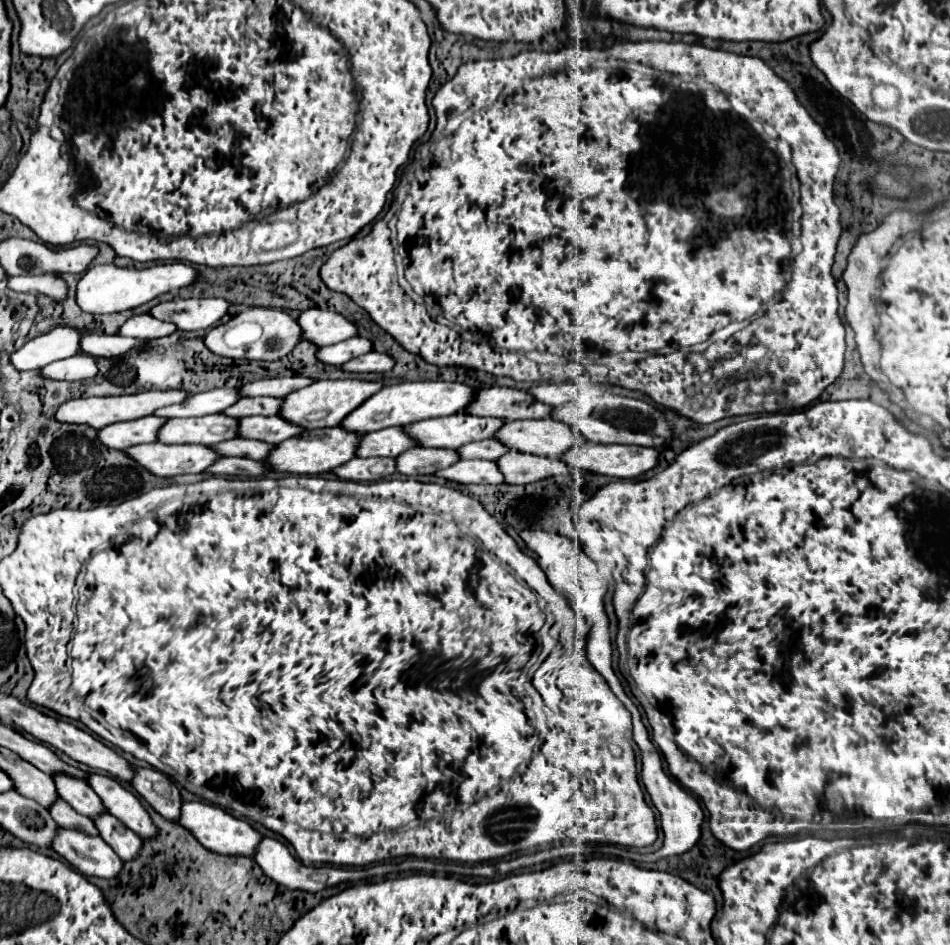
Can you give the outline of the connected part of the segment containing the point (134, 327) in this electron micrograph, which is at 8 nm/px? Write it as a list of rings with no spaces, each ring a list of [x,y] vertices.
[[[134,315],[124,325],[120,325],[118,335],[136,337],[136,339],[156,339],[156,337],[166,337],[174,331],[176,331],[174,325],[166,325],[164,321],[156,321],[154,317],[148,315]]]

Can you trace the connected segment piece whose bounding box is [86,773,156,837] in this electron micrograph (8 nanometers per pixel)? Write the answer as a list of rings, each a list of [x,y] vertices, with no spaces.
[[[88,773],[86,783],[94,789],[94,793],[102,799],[104,809],[120,819],[128,829],[132,829],[138,837],[152,837],[156,835],[156,827],[148,817],[146,809],[138,801],[138,797],[126,791],[116,779],[108,775]]]

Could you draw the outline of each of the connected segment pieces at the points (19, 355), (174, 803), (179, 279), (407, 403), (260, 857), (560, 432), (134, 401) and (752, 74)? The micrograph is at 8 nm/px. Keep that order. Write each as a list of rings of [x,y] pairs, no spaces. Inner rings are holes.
[[[56,327],[54,331],[30,339],[18,351],[10,355],[10,363],[16,371],[34,371],[44,365],[72,357],[80,351],[82,333],[72,327]]]
[[[134,767],[134,777],[130,785],[136,789],[140,797],[152,805],[156,813],[162,817],[176,821],[176,813],[180,813],[180,793],[178,787],[160,771],[156,769],[144,769],[144,767]]]
[[[160,263],[148,269],[134,267],[116,267],[116,265],[96,265],[90,267],[76,287],[76,301],[86,313],[120,313],[126,309],[134,309],[142,303],[152,301],[168,291],[178,291],[198,279],[198,273],[184,263]]]
[[[408,381],[382,387],[372,399],[364,401],[348,417],[344,417],[340,427],[348,429],[350,433],[372,433],[386,427],[404,427],[412,421],[454,415],[460,413],[464,405],[468,405],[468,401],[472,401],[472,393],[476,393],[476,389],[462,383],[446,383],[446,381]]]
[[[262,837],[262,841],[256,847],[254,861],[272,881],[288,889],[302,889],[302,891],[316,893],[331,887],[328,886],[330,865],[306,867],[304,863],[300,863],[290,855],[286,845],[282,845],[272,837]]]
[[[552,419],[508,421],[496,431],[494,439],[508,449],[552,459],[558,459],[574,443],[582,443],[582,437],[578,433],[572,433],[568,425],[560,425]]]
[[[172,389],[172,391],[142,391],[142,393],[134,393],[134,395],[120,395],[120,397],[82,397],[82,399],[72,399],[72,401],[62,403],[54,417],[60,423],[88,425],[92,429],[100,429],[100,427],[106,427],[110,423],[130,421],[130,419],[140,419],[146,415],[152,415],[154,409],[180,403],[186,397],[188,397],[188,393],[176,391],[176,389]]]
[[[564,2],[564,10],[565,10],[565,15],[566,15],[566,16],[567,16],[567,18],[568,18],[568,19],[569,19],[569,20],[570,20],[570,21],[571,21],[571,23],[572,23],[572,24],[571,24],[571,28],[568,28],[568,27],[563,27],[563,28],[560,28],[560,29],[558,29],[558,30],[556,30],[556,31],[554,31],[554,32],[552,32],[552,33],[550,33],[550,34],[549,34],[549,35],[547,35],[547,36],[546,36],[546,37],[545,37],[545,38],[544,38],[544,39],[543,39],[543,40],[541,40],[541,41],[540,41],[540,42],[535,42],[535,43],[533,43],[533,44],[530,44],[530,45],[531,45],[531,46],[530,46],[530,48],[529,48],[529,49],[528,49],[528,50],[524,50],[524,51],[522,51],[522,52],[521,52],[521,53],[518,53],[518,55],[514,55],[514,57],[510,57],[510,58],[500,58],[500,59],[492,59],[492,60],[479,60],[479,61],[470,61],[470,63],[464,63],[464,65],[460,65],[460,69],[458,69],[458,73],[456,73],[456,75],[454,75],[454,77],[452,77],[452,79],[450,79],[450,81],[448,81],[448,83],[446,83],[446,85],[442,85],[442,87],[440,87],[440,89],[438,89],[438,93],[436,93],[436,95],[434,95],[434,99],[432,99],[432,105],[434,105],[434,109],[435,109],[435,111],[436,111],[436,117],[437,117],[437,123],[436,123],[436,128],[435,128],[435,130],[434,130],[434,132],[433,132],[433,137],[434,137],[434,133],[435,133],[435,134],[437,134],[437,135],[438,135],[438,134],[440,134],[440,133],[442,133],[442,132],[443,132],[443,130],[444,130],[444,128],[445,128],[445,126],[446,126],[446,121],[448,121],[448,119],[450,119],[450,117],[454,117],[454,115],[462,115],[462,113],[466,113],[466,111],[468,111],[468,109],[472,109],[472,107],[474,107],[474,115],[472,115],[472,117],[468,117],[468,119],[466,119],[466,121],[464,121],[464,123],[460,123],[460,127],[458,127],[458,129],[456,129],[456,131],[454,131],[454,137],[452,137],[452,135],[448,135],[448,137],[444,137],[444,141],[434,141],[434,143],[432,143],[432,145],[430,145],[430,153],[432,153],[432,161],[430,161],[430,165],[428,165],[428,167],[420,167],[420,169],[416,169],[416,171],[414,171],[414,181],[412,181],[412,185],[410,185],[410,191],[408,191],[408,197],[406,197],[406,199],[404,199],[404,203],[402,203],[402,207],[400,207],[400,211],[398,211],[398,223],[396,223],[396,233],[398,233],[398,241],[397,241],[397,239],[396,239],[396,238],[394,238],[394,239],[393,239],[393,244],[394,244],[394,245],[395,245],[395,246],[396,246],[396,245],[398,245],[398,244],[397,244],[397,243],[395,243],[395,242],[398,242],[398,243],[400,243],[400,245],[402,245],[402,247],[404,247],[404,251],[406,251],[406,255],[408,255],[408,263],[406,263],[406,266],[405,266],[405,260],[404,260],[404,259],[403,259],[403,258],[402,258],[402,257],[401,257],[401,256],[400,256],[400,255],[395,255],[395,262],[396,262],[396,265],[394,265],[394,259],[392,259],[392,257],[394,257],[394,251],[392,251],[392,245],[390,245],[390,229],[388,229],[388,221],[390,221],[390,220],[391,220],[391,219],[392,219],[392,217],[394,217],[394,216],[395,216],[395,214],[396,214],[396,212],[397,212],[397,210],[398,210],[398,209],[399,209],[399,206],[397,206],[397,205],[396,205],[396,204],[394,204],[394,205],[392,205],[392,207],[391,207],[391,208],[390,208],[390,209],[389,209],[389,211],[388,211],[388,212],[387,212],[387,214],[386,214],[386,215],[385,215],[385,217],[384,217],[384,219],[380,219],[380,221],[378,221],[378,223],[376,223],[376,225],[374,225],[374,227],[372,227],[372,231],[370,231],[370,233],[368,233],[368,235],[366,235],[366,237],[360,237],[360,239],[352,239],[352,241],[350,241],[350,243],[346,243],[346,245],[344,245],[344,247],[340,247],[340,249],[336,249],[336,251],[334,251],[334,253],[332,253],[332,255],[330,255],[330,257],[328,257],[328,261],[326,261],[326,263],[324,263],[324,265],[322,265],[322,267],[320,267],[320,277],[322,277],[322,281],[324,281],[324,285],[326,285],[326,287],[328,287],[328,289],[332,289],[332,291],[338,291],[338,293],[344,293],[344,295],[348,295],[348,297],[352,297],[352,301],[354,301],[354,303],[356,303],[356,305],[358,305],[358,307],[362,307],[362,309],[364,309],[364,311],[368,311],[368,315],[370,315],[370,317],[372,317],[372,321],[374,321],[374,323],[376,323],[376,325],[378,325],[378,327],[382,327],[382,329],[384,329],[384,331],[386,331],[386,333],[388,333],[388,335],[392,335],[392,337],[394,337],[394,339],[396,339],[396,343],[398,343],[398,345],[402,345],[402,347],[404,347],[404,349],[406,349],[406,351],[410,351],[410,353],[414,353],[414,355],[418,355],[418,357],[422,357],[422,359],[424,359],[424,361],[426,361],[426,363],[432,363],[432,365],[440,365],[440,367],[444,367],[444,365],[446,365],[446,367],[464,367],[464,369],[474,369],[474,371],[484,371],[484,373],[490,373],[490,375],[504,375],[504,377],[512,377],[512,379],[514,379],[514,381],[530,381],[530,383],[540,383],[540,381],[552,381],[552,379],[566,379],[566,381],[572,381],[572,383],[574,383],[574,385],[582,385],[582,383],[610,383],[610,385],[618,385],[618,387],[624,387],[624,389],[630,389],[630,391],[640,391],[640,393],[644,393],[644,395],[648,395],[648,397],[650,397],[650,399],[652,399],[652,401],[654,401],[654,403],[656,403],[656,405],[660,405],[660,407],[664,407],[664,409],[672,409],[672,411],[676,411],[676,413],[678,413],[678,415],[682,415],[682,417],[686,417],[686,419],[690,419],[690,421],[692,421],[692,423],[714,423],[714,421],[718,421],[718,419],[724,419],[724,417],[738,417],[738,415],[756,415],[756,413],[780,413],[780,411],[798,411],[798,409],[804,409],[804,407],[808,407],[808,405],[810,405],[810,403],[812,403],[812,401],[814,401],[814,399],[816,399],[816,397],[818,397],[818,395],[820,395],[820,393],[822,393],[822,391],[824,391],[824,389],[826,389],[826,387],[828,387],[828,385],[832,385],[832,383],[834,383],[834,381],[836,381],[836,379],[838,379],[838,377],[840,377],[840,373],[842,373],[842,369],[844,369],[844,358],[845,358],[845,357],[844,357],[844,354],[845,354],[845,351],[846,351],[846,342],[845,342],[845,326],[844,326],[844,324],[843,324],[843,322],[842,322],[842,321],[841,321],[841,319],[840,319],[840,317],[838,317],[838,299],[836,299],[836,295],[838,295],[838,291],[836,291],[836,281],[834,281],[834,279],[832,279],[832,273],[830,273],[830,271],[832,271],[832,263],[834,263],[834,251],[836,251],[836,243],[838,243],[838,239],[840,239],[840,233],[842,233],[842,227],[840,227],[840,209],[838,209],[838,205],[836,205],[836,203],[834,203],[834,189],[832,189],[832,187],[834,187],[834,181],[836,181],[836,173],[838,173],[838,167],[840,167],[840,157],[838,157],[838,149],[836,149],[836,145],[832,145],[832,141],[830,141],[830,139],[828,139],[828,137],[826,137],[826,135],[824,135],[824,131],[822,131],[822,127],[820,127],[820,125],[818,125],[818,123],[816,123],[816,121],[812,121],[812,117],[810,117],[810,113],[808,113],[808,111],[806,111],[806,107],[804,107],[804,105],[802,105],[802,103],[800,103],[800,101],[798,101],[798,97],[796,97],[796,93],[794,93],[794,89],[792,89],[792,85],[790,85],[790,83],[788,83],[788,81],[784,81],[784,79],[782,79],[782,77],[778,77],[778,75],[776,75],[776,73],[774,73],[774,71],[772,71],[772,69],[770,69],[770,67],[768,67],[768,65],[766,65],[766,63],[764,63],[764,61],[760,61],[760,59],[756,59],[756,57],[742,57],[742,55],[736,55],[736,53],[728,53],[728,51],[718,51],[718,49],[708,49],[708,47],[702,47],[702,45],[686,45],[686,43],[670,43],[670,45],[660,45],[660,65],[666,65],[666,67],[664,67],[664,69],[666,69],[666,71],[664,71],[664,73],[658,73],[658,71],[650,71],[650,73],[642,73],[642,71],[638,71],[638,69],[636,69],[636,63],[628,63],[628,62],[631,62],[631,60],[637,60],[637,56],[639,56],[639,57],[640,57],[640,59],[642,59],[642,58],[643,58],[643,56],[651,56],[651,44],[649,44],[649,41],[642,41],[642,42],[636,42],[636,43],[635,43],[635,42],[631,42],[631,41],[617,41],[617,42],[616,42],[616,43],[615,43],[615,44],[614,44],[614,45],[612,45],[612,47],[608,47],[608,48],[604,48],[604,49],[603,49],[603,47],[602,47],[602,48],[597,48],[597,47],[589,47],[589,44],[588,44],[588,41],[586,41],[586,39],[587,39],[587,36],[586,36],[586,34],[585,34],[585,29],[584,29],[584,21],[585,21],[585,17],[584,17],[584,20],[583,20],[583,21],[582,21],[582,23],[577,23],[577,22],[576,22],[576,21],[577,21],[577,18],[578,18],[578,17],[575,17],[575,18],[573,18],[573,17],[572,17],[572,16],[570,16],[570,14],[569,14],[569,13],[568,13],[568,11],[567,11],[567,9],[566,9],[566,6],[565,6],[565,2]],[[549,37],[552,37],[552,41],[553,41],[553,40],[554,40],[554,43],[553,43],[553,45],[552,45],[552,47],[554,47],[554,50],[553,50],[553,51],[548,51],[548,52],[547,52],[547,51],[544,51],[544,50],[542,50],[542,49],[541,49],[541,48],[540,48],[540,46],[539,46],[539,45],[538,45],[538,44],[540,44],[540,43],[541,43],[541,42],[543,42],[543,41],[544,41],[544,40],[545,40],[545,39],[547,39],[547,38],[549,38]],[[772,129],[776,129],[776,131],[778,131],[778,137],[780,137],[780,139],[784,139],[784,141],[788,141],[788,143],[790,143],[790,147],[792,147],[792,157],[794,157],[794,167],[796,167],[796,177],[798,177],[798,181],[800,181],[800,191],[802,191],[802,199],[800,199],[800,203],[802,203],[802,207],[804,207],[804,209],[802,209],[802,213],[804,213],[804,215],[802,215],[802,239],[804,239],[804,243],[806,243],[806,251],[802,251],[802,255],[798,255],[798,257],[796,257],[796,259],[794,259],[794,263],[792,263],[792,281],[790,281],[790,283],[788,283],[788,285],[786,285],[786,279],[784,279],[784,271],[788,271],[788,261],[790,261],[790,221],[788,221],[788,211],[790,211],[790,201],[792,201],[792,187],[790,187],[790,171],[788,171],[788,167],[786,167],[786,165],[782,165],[782,161],[780,161],[780,157],[778,157],[778,153],[776,153],[776,151],[774,151],[774,149],[772,149],[772,147],[770,147],[770,141],[774,141],[774,139],[772,139]],[[676,131],[684,131],[684,149],[680,149],[680,141],[676,141],[676,137],[674,137],[674,133],[676,133]],[[726,191],[740,191],[740,197],[738,197],[738,199],[740,199],[740,201],[738,201],[738,203],[740,203],[740,205],[746,205],[746,207],[740,207],[740,205],[738,205],[738,215],[736,215],[736,217],[734,217],[734,213],[732,213],[732,215],[724,215],[724,211],[722,211],[722,209],[724,209],[724,207],[722,207],[722,205],[724,205],[724,203],[722,203],[722,201],[720,201],[720,203],[718,203],[718,201],[716,201],[716,203],[712,203],[712,201],[710,201],[710,193],[714,193],[714,195],[716,195],[716,199],[718,199],[718,195],[722,195],[722,197],[720,197],[720,199],[724,199],[724,197],[728,197],[728,195],[732,195],[732,193],[726,193]],[[784,285],[786,285],[786,289],[784,289],[784,299],[782,299],[782,301],[778,301],[778,303],[776,303],[776,305],[774,305],[774,317],[772,317],[772,315],[766,315],[766,313],[764,313],[764,315],[760,315],[760,317],[758,317],[758,319],[754,319],[754,321],[752,321],[752,323],[750,323],[750,321],[751,321],[751,320],[752,320],[752,319],[753,319],[753,318],[754,318],[754,316],[755,316],[755,314],[756,314],[756,313],[757,313],[757,315],[759,315],[759,314],[760,314],[760,313],[761,313],[761,309],[762,309],[762,306],[763,306],[763,305],[764,305],[764,303],[768,303],[768,301],[770,301],[770,299],[772,299],[772,297],[774,297],[774,295],[776,295],[776,293],[780,293],[780,291],[782,291],[782,287],[784,287]],[[425,299],[426,299],[426,303],[428,303],[428,301],[432,301],[432,305],[436,305],[436,307],[438,307],[438,313],[440,313],[440,315],[442,315],[442,317],[446,317],[446,319],[448,319],[448,321],[450,321],[450,322],[452,322],[452,323],[454,323],[454,324],[456,324],[456,325],[458,325],[458,329],[452,329],[452,327],[446,327],[446,325],[440,325],[440,323],[436,323],[436,321],[434,321],[434,319],[432,319],[432,317],[430,317],[430,315],[428,315],[428,313],[426,313],[426,307],[424,307],[424,305],[418,305],[418,303],[419,303],[419,304],[424,304],[424,302],[425,302]],[[745,320],[749,320],[749,323],[750,323],[750,324],[749,324],[749,325],[748,325],[748,326],[746,326],[746,327],[745,327],[745,328],[744,328],[744,329],[742,329],[742,330],[740,330],[740,331],[738,331],[738,332],[737,332],[737,333],[736,333],[736,334],[735,334],[735,335],[733,335],[733,336],[732,336],[732,337],[730,337],[730,338],[729,338],[729,339],[728,339],[728,340],[727,340],[727,341],[724,341],[724,342],[723,342],[723,341],[721,341],[721,342],[716,342],[716,343],[713,343],[713,344],[711,344],[711,345],[710,345],[710,346],[709,346],[709,347],[708,347],[708,348],[707,348],[707,349],[706,349],[706,350],[705,350],[705,351],[704,351],[704,352],[703,352],[703,353],[697,353],[697,352],[691,352],[691,353],[680,353],[680,351],[676,351],[676,353],[670,353],[670,355],[662,355],[662,353],[648,353],[648,351],[662,351],[662,349],[664,349],[664,347],[666,347],[666,345],[676,345],[676,347],[690,347],[690,345],[694,345],[694,343],[700,343],[700,341],[706,341],[706,339],[708,339],[708,337],[710,337],[710,335],[712,335],[712,333],[714,333],[714,332],[716,332],[716,331],[719,331],[719,330],[721,330],[721,329],[723,329],[723,328],[724,328],[724,327],[726,327],[726,326],[728,326],[728,325],[729,325],[729,324],[733,324],[733,323],[740,323],[740,322],[743,322],[743,321],[745,321]],[[458,331],[462,331],[462,333],[470,333],[470,335],[472,335],[472,337],[474,337],[474,339],[476,339],[476,343],[470,343],[470,341],[464,341],[464,339],[462,339],[462,337],[460,337],[460,333],[458,333]],[[764,362],[765,362],[765,363],[766,363],[766,366],[767,366],[767,368],[766,368],[766,370],[765,370],[765,371],[763,371],[763,372],[760,372],[760,371],[759,371],[759,369],[760,369],[760,365],[761,365],[761,367],[762,367],[762,363],[764,363]]]

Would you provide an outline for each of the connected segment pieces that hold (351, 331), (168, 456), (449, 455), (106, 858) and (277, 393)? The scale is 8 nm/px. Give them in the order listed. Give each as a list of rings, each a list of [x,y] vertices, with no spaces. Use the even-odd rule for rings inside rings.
[[[306,309],[300,313],[296,323],[302,329],[302,339],[318,347],[334,345],[338,341],[346,341],[356,335],[356,327],[350,321],[344,321],[340,313],[332,311]]]
[[[158,441],[134,445],[124,449],[124,453],[156,477],[202,473],[218,459],[218,455],[204,445],[164,445]]]
[[[412,447],[406,453],[400,453],[400,457],[396,457],[396,471],[406,477],[432,475],[440,469],[450,467],[454,461],[458,461],[458,457],[452,449]]]
[[[56,829],[56,837],[52,839],[52,849],[60,857],[64,857],[84,877],[114,879],[114,877],[118,877],[118,873],[122,869],[120,857],[116,857],[116,853],[100,837],[90,837],[82,831],[76,831],[76,829]]]
[[[278,377],[278,379],[260,379],[250,381],[248,385],[240,387],[240,397],[276,397],[282,399],[288,393],[310,385],[312,379],[308,377]]]

